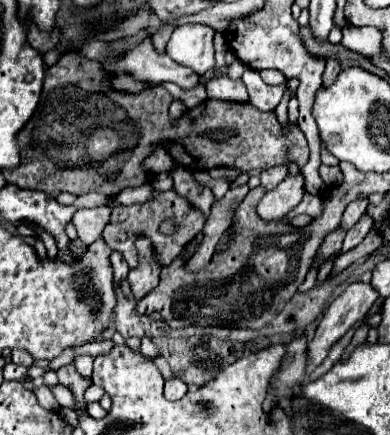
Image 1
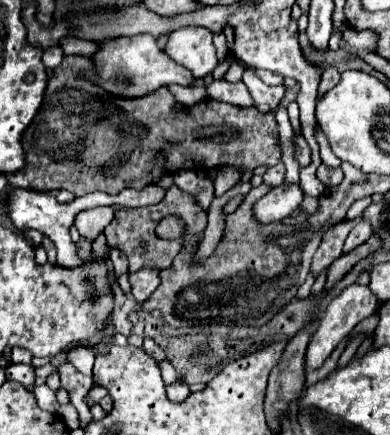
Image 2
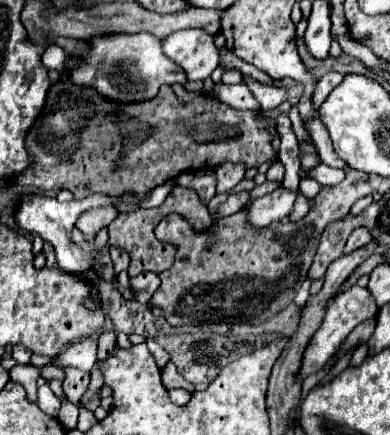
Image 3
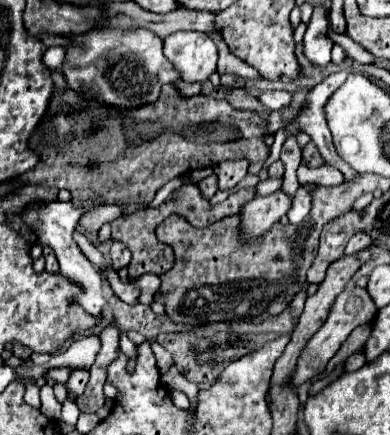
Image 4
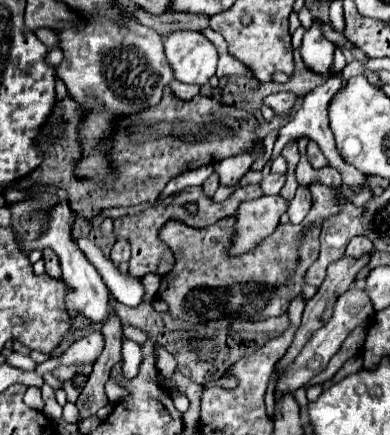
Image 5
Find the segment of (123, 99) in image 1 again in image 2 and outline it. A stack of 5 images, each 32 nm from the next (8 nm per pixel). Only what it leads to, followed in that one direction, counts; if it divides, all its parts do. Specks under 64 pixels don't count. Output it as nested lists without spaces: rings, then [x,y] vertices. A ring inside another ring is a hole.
[[[66,56],[62,66],[54,70],[54,78],[50,78],[44,104],[28,130],[24,132],[22,146],[26,152],[26,166],[20,172],[6,174],[8,182],[16,188],[32,188],[40,192],[56,194],[60,190],[72,192],[76,198],[86,196],[90,192],[106,192],[120,194],[124,188],[142,190],[148,184],[158,184],[164,174],[174,174],[178,170],[212,170],[224,164],[238,166],[242,170],[254,170],[258,166],[267,168],[281,162],[281,148],[278,124],[275,114],[262,114],[256,108],[236,108],[218,100],[204,100],[184,114],[184,108],[174,100],[168,86],[158,88],[154,94],[122,100],[106,94],[96,84],[88,84],[88,80],[76,80],[76,74],[90,68],[90,58],[86,56]],[[296,136],[296,158],[302,168],[306,168],[312,162],[312,150],[302,136]],[[156,152],[164,156],[162,164],[154,164]]]

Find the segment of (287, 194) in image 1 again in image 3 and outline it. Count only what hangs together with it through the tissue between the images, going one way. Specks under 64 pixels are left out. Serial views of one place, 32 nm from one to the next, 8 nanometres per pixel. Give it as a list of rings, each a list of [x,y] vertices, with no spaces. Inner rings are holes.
[[[276,188],[272,194],[256,198],[248,202],[248,224],[254,230],[268,228],[268,224],[284,218],[290,214],[296,202],[296,192],[288,192],[284,188]]]

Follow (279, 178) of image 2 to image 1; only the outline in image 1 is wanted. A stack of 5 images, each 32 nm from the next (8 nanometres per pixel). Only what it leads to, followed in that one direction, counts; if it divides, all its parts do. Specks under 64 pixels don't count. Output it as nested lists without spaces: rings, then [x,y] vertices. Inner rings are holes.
[[[280,164],[280,166],[276,166],[276,168],[268,168],[268,170],[264,170],[262,176],[260,176],[262,186],[264,186],[266,190],[276,188],[284,178],[286,178],[286,166],[284,166],[284,164]]]

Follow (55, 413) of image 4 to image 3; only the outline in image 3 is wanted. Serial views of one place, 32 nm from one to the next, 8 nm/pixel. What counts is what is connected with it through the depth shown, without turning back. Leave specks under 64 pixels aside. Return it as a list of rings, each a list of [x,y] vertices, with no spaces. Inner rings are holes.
[[[47,383],[38,387],[38,407],[46,414],[57,418],[61,407],[60,400]]]

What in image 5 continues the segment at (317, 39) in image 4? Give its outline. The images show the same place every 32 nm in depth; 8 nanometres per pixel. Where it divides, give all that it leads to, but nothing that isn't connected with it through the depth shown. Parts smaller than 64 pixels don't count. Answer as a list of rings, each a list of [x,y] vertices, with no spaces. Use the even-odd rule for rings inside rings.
[[[314,20],[314,24],[306,30],[300,44],[300,56],[308,70],[328,78],[334,62],[334,44],[322,36],[320,26],[322,22]]]

